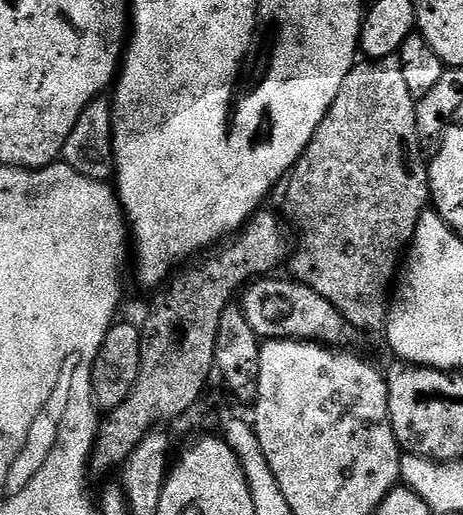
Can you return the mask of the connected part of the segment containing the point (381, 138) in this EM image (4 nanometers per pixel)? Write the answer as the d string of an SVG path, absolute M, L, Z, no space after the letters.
M398 55L386 56L380 60L364 59L362 62L356 63L355 67L351 69L351 73L345 78L345 82L341 82L341 90L337 94L333 106L329 106L321 126L317 126L309 146L300 156L294 168L291 169L289 179L286 181L286 184L288 183L288 217L286 216L286 219L288 221L291 219L295 223L296 230L299 231L299 245L296 248L294 245L289 256L290 275L294 279L300 280L305 286L317 290L317 294L321 294L321 298L328 300L360 333L382 333L384 331L389 301L393 296L393 285L396 283L401 261L411 247L411 239L415 237L417 222L422 218L423 213L428 211L431 204L431 173L417 134L416 103L417 97L409 94L409 85L405 83L405 74Z

